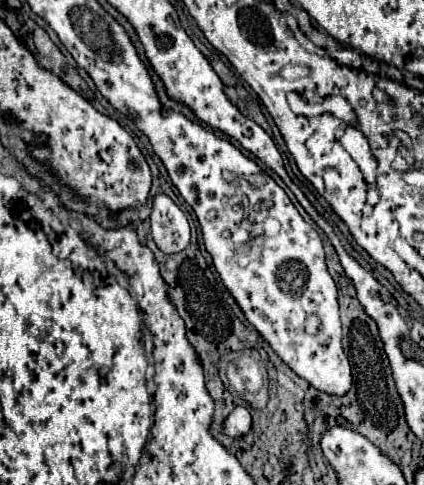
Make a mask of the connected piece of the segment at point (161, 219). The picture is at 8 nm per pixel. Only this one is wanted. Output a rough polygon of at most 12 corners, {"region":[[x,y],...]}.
{"region":[[166,194],[152,200],[150,228],[166,254],[190,244],[188,220]]}

